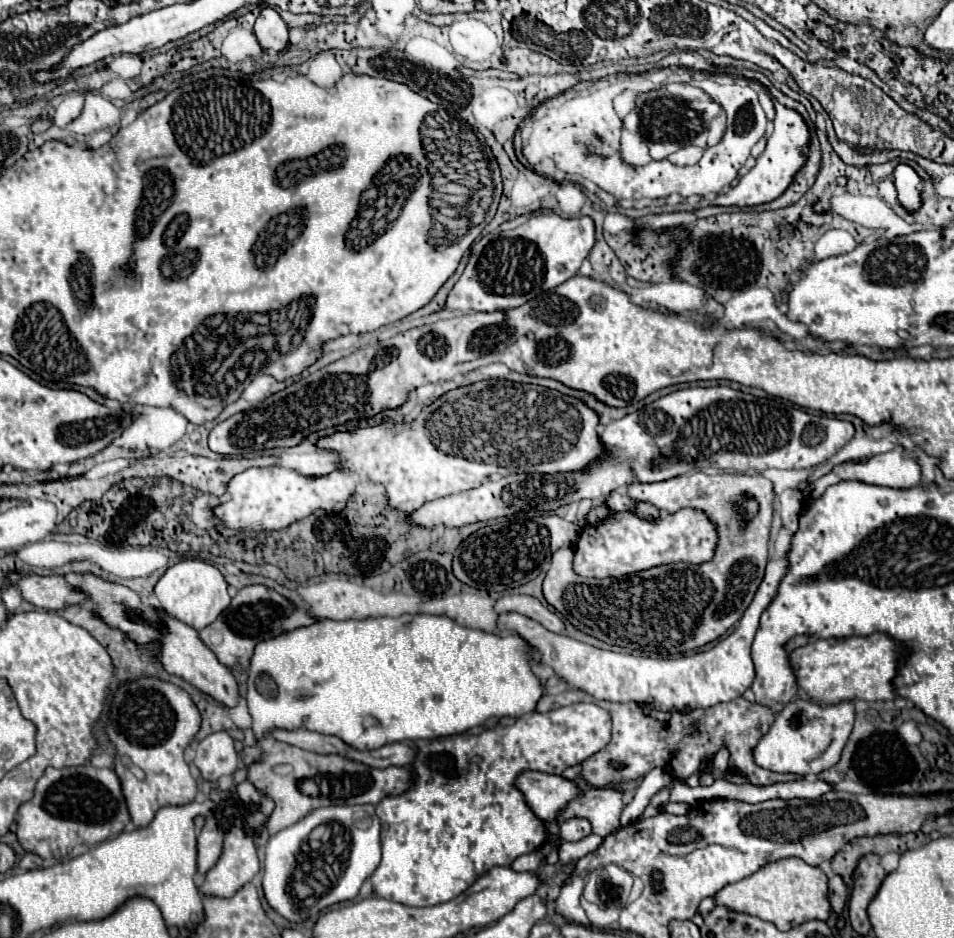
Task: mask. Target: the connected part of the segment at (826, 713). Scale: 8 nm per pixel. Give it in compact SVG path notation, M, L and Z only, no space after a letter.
M810 699L788 703L780 713L776 713L776 721L770 731L754 749L754 761L756 765L778 773L820 773L838 763L852 727L854 705L850 701L842 701L838 705L824 705Z

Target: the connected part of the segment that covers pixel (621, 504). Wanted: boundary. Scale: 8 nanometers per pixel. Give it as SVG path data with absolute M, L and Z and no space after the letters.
M616 489L614 493L610 493L606 499L604 499L604 503L606 503L606 507L612 511L612 513L616 513L616 511L626 511L626 509L630 509L630 497L622 491L622 489Z

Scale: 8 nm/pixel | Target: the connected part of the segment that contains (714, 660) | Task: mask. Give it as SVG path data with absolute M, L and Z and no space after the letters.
M784 489L778 495L778 513L782 517L782 531L774 537L774 545L770 547L770 557L766 563L766 573L754 601L748 605L746 613L738 629L734 629L726 639L718 641L710 651L702 651L696 655L686 655L678 659L654 659L654 657L636 657L628 653L604 651L582 641L576 641L568 635L550 633L540 623L520 615L520 613L502 613L498 615L496 627L498 631L518 633L538 655L536 659L542 665L554 669L554 673L566 681L570 687L580 689L594 699L620 701L620 703L640 703L650 705L662 711L688 711L698 707L712 707L724 701L732 701L740 697L754 681L754 665L750 659L750 645L754 641L754 633L758 629L758 619L768 603L774 599L780 577L788 571L786 553L790 549L790 539L798 529L798 515L802 509L802 493L798 489Z

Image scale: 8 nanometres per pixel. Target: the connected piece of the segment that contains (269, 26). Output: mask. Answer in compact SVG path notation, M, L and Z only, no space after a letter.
M264 7L260 11L254 25L254 35L266 51L282 51L288 45L288 25L272 7Z

